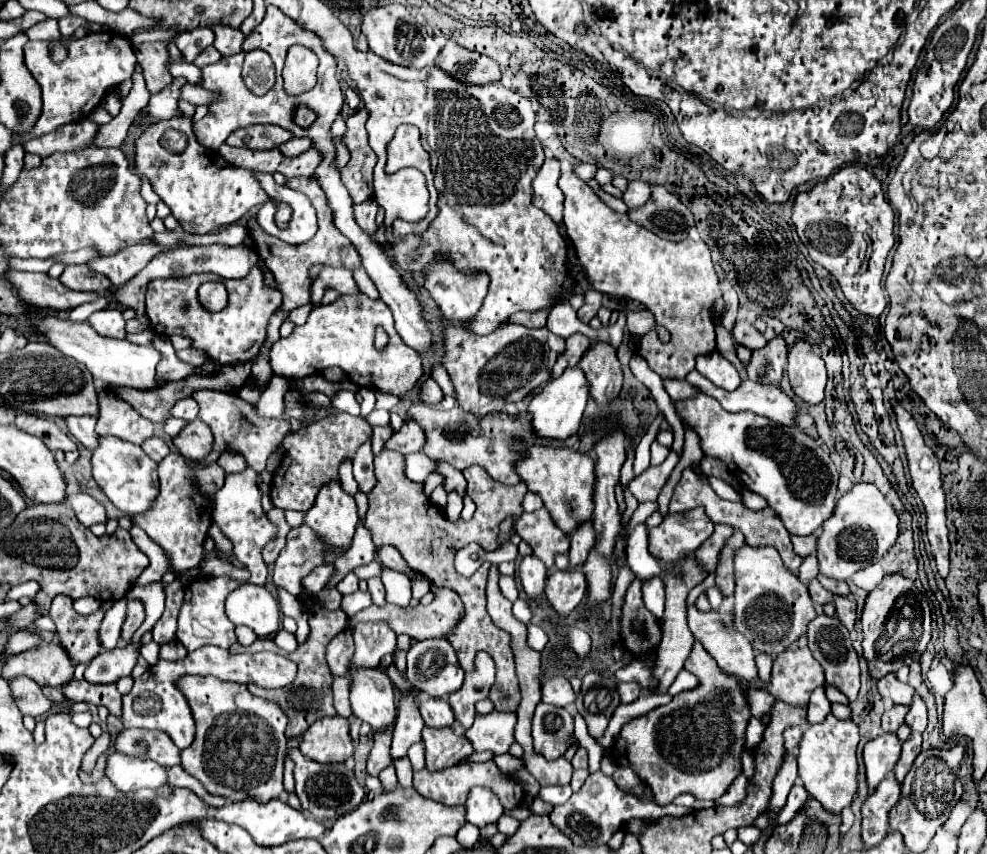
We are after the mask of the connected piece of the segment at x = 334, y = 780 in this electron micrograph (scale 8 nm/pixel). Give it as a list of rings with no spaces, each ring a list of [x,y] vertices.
[[[297,747],[289,749],[289,757],[295,763],[295,769],[293,769],[295,793],[303,805],[303,811],[307,811],[311,817],[339,819],[339,817],[355,811],[355,807],[359,807],[359,803],[363,803],[365,789],[357,781],[355,773],[351,769],[347,769],[343,763],[329,763],[329,765],[317,763],[313,759],[307,759]]]

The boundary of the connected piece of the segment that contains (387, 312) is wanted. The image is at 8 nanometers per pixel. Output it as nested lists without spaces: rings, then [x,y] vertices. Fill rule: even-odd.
[[[341,295],[329,305],[315,307],[305,325],[295,327],[287,339],[279,339],[271,349],[271,365],[281,377],[303,379],[307,375],[321,373],[327,367],[341,367],[349,381],[359,387],[377,389],[387,395],[403,397],[423,377],[423,363],[415,349],[407,347],[395,331],[391,309],[385,303],[373,301],[367,295]],[[383,327],[389,335],[385,353],[377,353],[373,347],[375,329]]]

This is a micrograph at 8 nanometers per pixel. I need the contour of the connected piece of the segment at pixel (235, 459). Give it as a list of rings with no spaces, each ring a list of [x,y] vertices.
[[[227,453],[227,455],[221,455],[217,459],[217,463],[227,471],[227,473],[235,473],[235,471],[243,471],[247,467],[243,455],[239,453]]]

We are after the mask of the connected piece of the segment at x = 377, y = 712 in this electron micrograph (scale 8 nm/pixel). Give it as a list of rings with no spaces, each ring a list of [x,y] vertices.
[[[359,667],[349,685],[349,701],[353,717],[369,723],[373,731],[387,729],[395,723],[395,687],[381,669]]]

